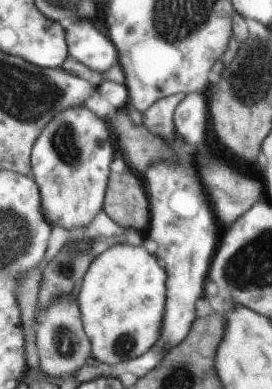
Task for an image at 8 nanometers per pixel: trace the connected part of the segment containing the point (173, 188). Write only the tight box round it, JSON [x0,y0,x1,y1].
[144,156,216,353]

